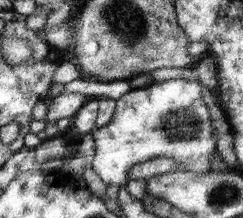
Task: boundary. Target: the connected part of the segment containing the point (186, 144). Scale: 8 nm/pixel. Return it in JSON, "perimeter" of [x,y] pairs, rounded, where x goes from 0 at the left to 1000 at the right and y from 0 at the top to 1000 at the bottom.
{"perimeter":[[[720,362],[535,413],[477,463],[461,550],[391,601],[383,784],[432,844],[506,853],[527,794],[572,752],[642,725],[720,734],[737,775],[852,794],[868,711],[897,706],[893,628],[860,491],[827,454],[827,372]]]}

